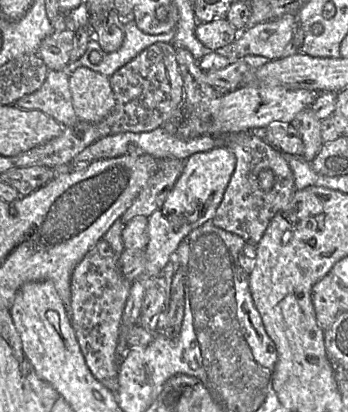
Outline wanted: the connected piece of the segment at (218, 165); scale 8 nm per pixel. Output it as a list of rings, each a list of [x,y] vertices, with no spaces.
[[[226,146],[191,155],[186,161],[182,174],[167,195],[161,208],[148,217],[148,244],[145,248],[146,265],[143,273],[131,283],[130,293],[121,319],[117,343],[117,357],[121,361],[129,349],[128,332],[139,323],[141,306],[149,280],[159,277],[171,260],[180,242],[194,229],[213,220],[224,192],[235,171],[236,157]]]

